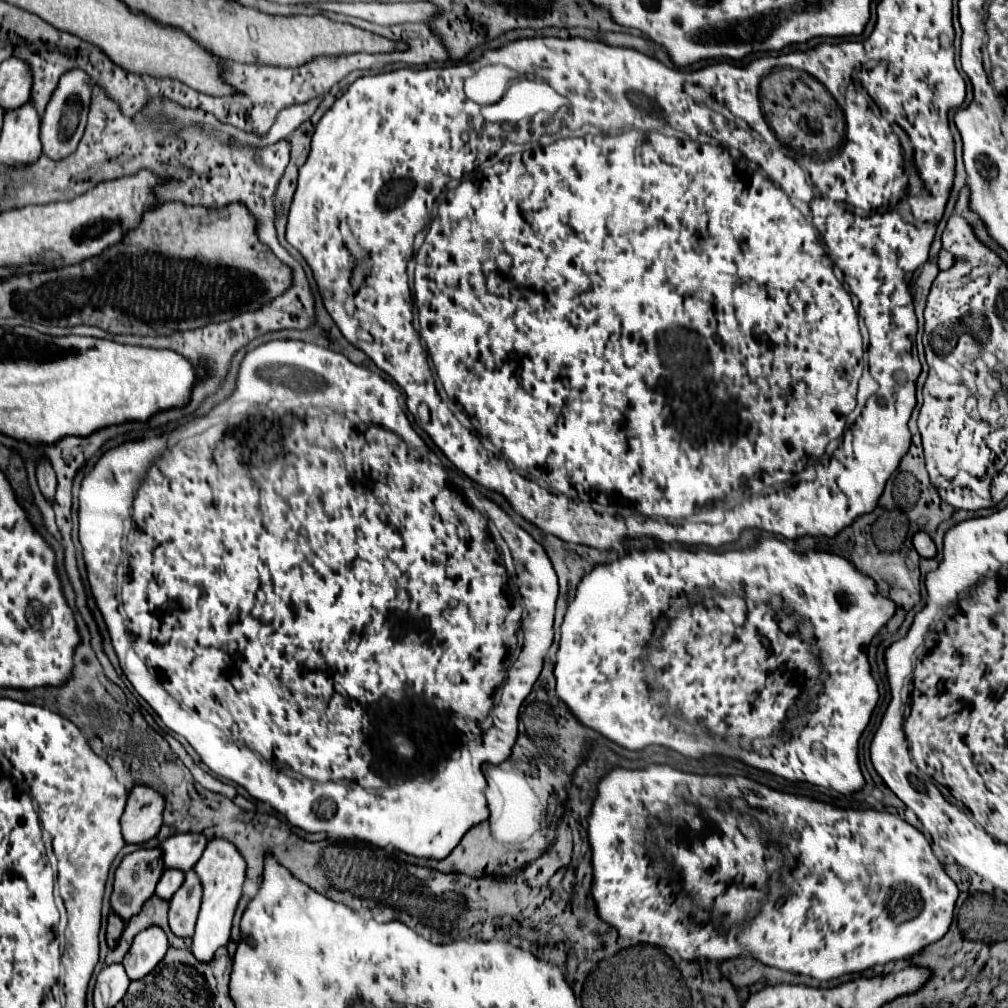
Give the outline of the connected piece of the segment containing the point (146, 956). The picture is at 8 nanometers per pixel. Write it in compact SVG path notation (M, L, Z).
M150 926L146 930L142 930L134 942L132 948L128 950L128 954L122 960L122 966L128 974L130 980L140 980L146 974L150 974L156 964L164 958L168 950L168 940L162 928L158 926Z

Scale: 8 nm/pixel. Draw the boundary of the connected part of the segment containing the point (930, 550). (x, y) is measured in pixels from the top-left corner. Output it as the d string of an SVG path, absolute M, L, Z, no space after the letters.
M918 532L914 536L914 548L922 558L934 558L936 556L936 546L926 532Z

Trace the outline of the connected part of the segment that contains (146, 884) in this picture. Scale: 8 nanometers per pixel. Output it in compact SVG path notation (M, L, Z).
M140 848L128 854L114 872L114 890L110 898L114 914L124 922L136 916L144 902L154 894L154 886L162 872L164 866L158 848Z

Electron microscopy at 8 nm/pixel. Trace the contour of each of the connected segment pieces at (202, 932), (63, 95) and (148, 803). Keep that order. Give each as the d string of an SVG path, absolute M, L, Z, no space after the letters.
M216 838L208 842L202 858L194 866L194 872L198 874L202 882L202 908L198 914L198 924L192 936L190 952L194 954L198 962L210 962L214 958L214 952L220 946L226 946L230 940L234 910L242 896L242 884L244 884L244 874L246 874L244 864L246 864L244 858L238 854L232 842L226 842L224 838Z
M72 68L60 78L60 82L46 106L46 112L42 116L42 146L44 146L44 154L48 154L50 158L54 158L54 160L66 158L68 154L72 154L76 150L76 146L82 138L84 126L86 126L92 88L94 88L92 78L82 68Z
M134 786L120 818L126 844L142 844L154 838L162 826L162 798L148 786Z

